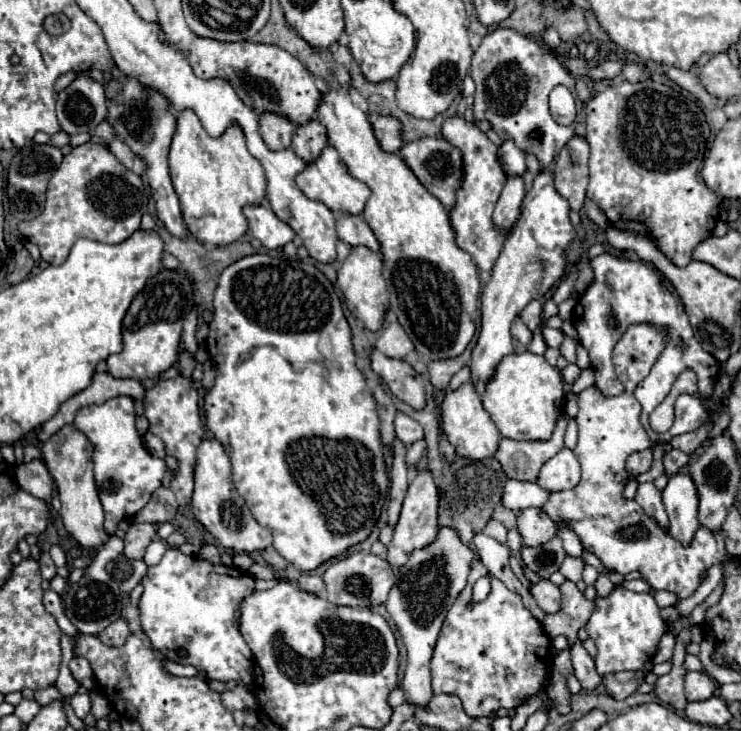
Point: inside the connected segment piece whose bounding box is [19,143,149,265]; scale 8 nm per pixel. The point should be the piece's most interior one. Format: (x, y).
(92, 195)

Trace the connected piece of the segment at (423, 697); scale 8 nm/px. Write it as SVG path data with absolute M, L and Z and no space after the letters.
M439 527L437 539L423 549L415 549L409 561L397 571L395 585L389 593L389 599L385 601L385 607L399 627L399 633L407 647L407 669L401 687L409 703L425 707L427 701L433 697L429 669L431 653L435 649L435 641L449 607L467 585L467 575L473 561L475 551L461 541L459 533L455 533L455 529L451 527Z

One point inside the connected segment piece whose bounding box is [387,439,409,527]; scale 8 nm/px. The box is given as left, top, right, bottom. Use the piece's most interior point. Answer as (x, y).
(399, 483)

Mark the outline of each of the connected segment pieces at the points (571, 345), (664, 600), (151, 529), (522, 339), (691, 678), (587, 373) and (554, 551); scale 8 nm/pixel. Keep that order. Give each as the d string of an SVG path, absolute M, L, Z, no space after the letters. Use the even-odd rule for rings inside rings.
M565 337L565 341L563 341L563 345L561 345L561 355L569 361L569 363L575 363L575 349L577 349L577 341L575 339L569 339L569 337Z
M655 591L655 601L659 607L669 607L669 605L675 605L679 597L675 597L675 593L671 591Z
M133 523L125 535L125 557L143 559L147 545L155 539L155 525L151 523Z
M513 323L511 333L513 333L513 337L515 337L523 347L529 347L529 343L531 343L531 339L533 339L533 333L527 329L527 325L523 325L523 323Z
M687 671L685 675L685 695L689 701L705 701L715 695L717 687L719 687L717 681L711 679L705 671L703 673Z
M592 368L581 371L578 379L572 385L572 392L579 395L581 391L594 384L595 376Z
M553 537L551 541L547 541L545 545L539 545L535 549L523 547L521 555L523 555L525 567L529 567L541 579L549 579L555 571L559 571L561 563L565 559L565 551L563 551L559 537Z

